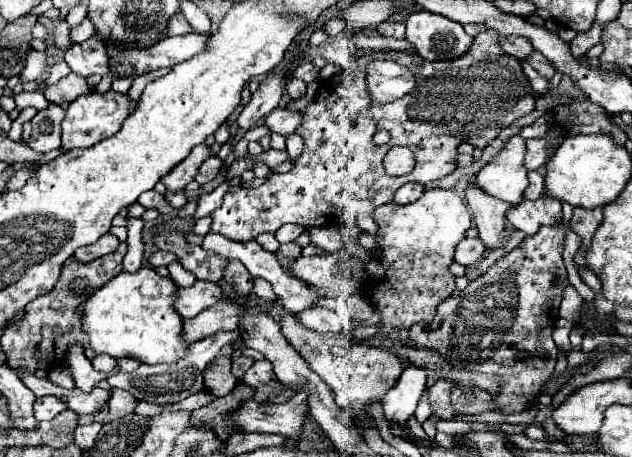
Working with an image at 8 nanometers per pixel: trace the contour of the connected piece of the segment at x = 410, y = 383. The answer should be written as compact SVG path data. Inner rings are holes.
M406 367L398 385L382 399L382 413L392 427L404 427L414 415L418 401L426 389L426 371L420 367Z

